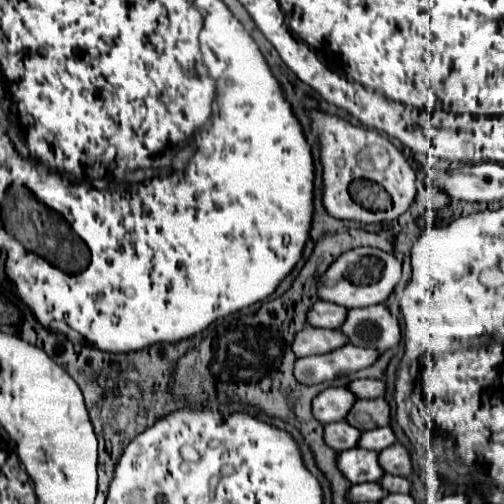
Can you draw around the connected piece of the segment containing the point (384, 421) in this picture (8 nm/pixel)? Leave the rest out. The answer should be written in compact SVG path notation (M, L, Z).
M385 398L357 400L345 420L359 430L373 430L379 426L389 426L391 406Z

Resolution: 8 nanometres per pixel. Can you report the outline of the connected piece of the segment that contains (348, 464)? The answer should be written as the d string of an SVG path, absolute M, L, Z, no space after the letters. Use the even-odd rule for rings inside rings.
M351 448L337 456L339 470L347 476L351 484L361 482L377 482L383 472L377 464L377 452L369 452L367 448Z

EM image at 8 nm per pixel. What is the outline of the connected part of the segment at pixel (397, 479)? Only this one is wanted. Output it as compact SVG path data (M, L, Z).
M383 476L379 482L389 492L401 492L401 494L409 494L411 492L411 480L403 478L403 476Z

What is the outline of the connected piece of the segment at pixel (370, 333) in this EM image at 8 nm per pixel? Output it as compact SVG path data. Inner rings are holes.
M385 304L349 310L341 330L349 336L351 344L383 352L391 350L401 340L399 320Z

